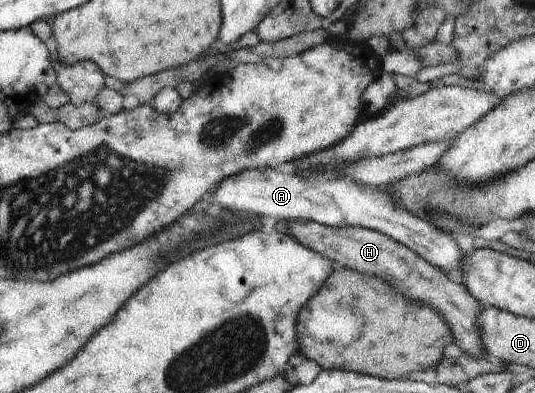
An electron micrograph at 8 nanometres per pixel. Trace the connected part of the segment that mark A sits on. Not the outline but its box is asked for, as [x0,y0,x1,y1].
[212,168,467,274]

